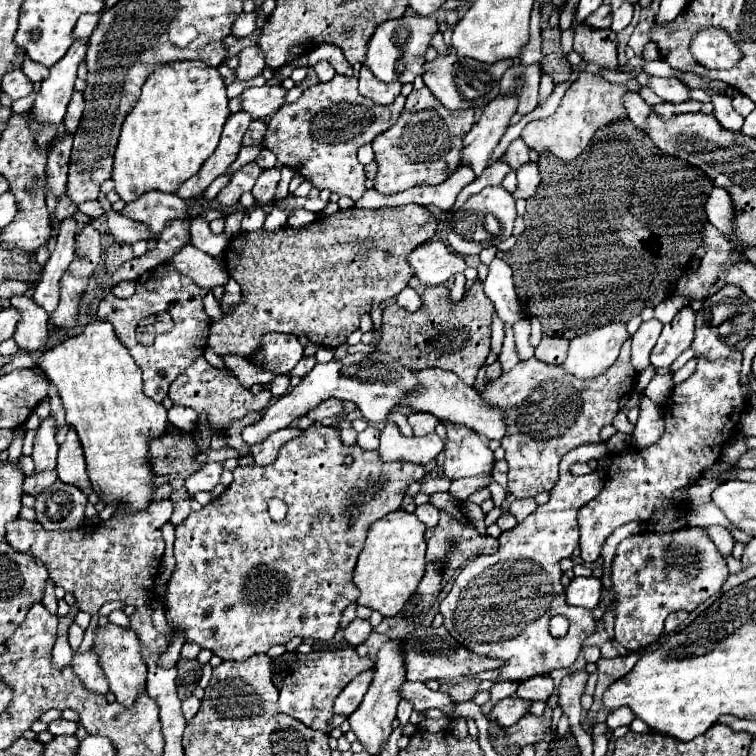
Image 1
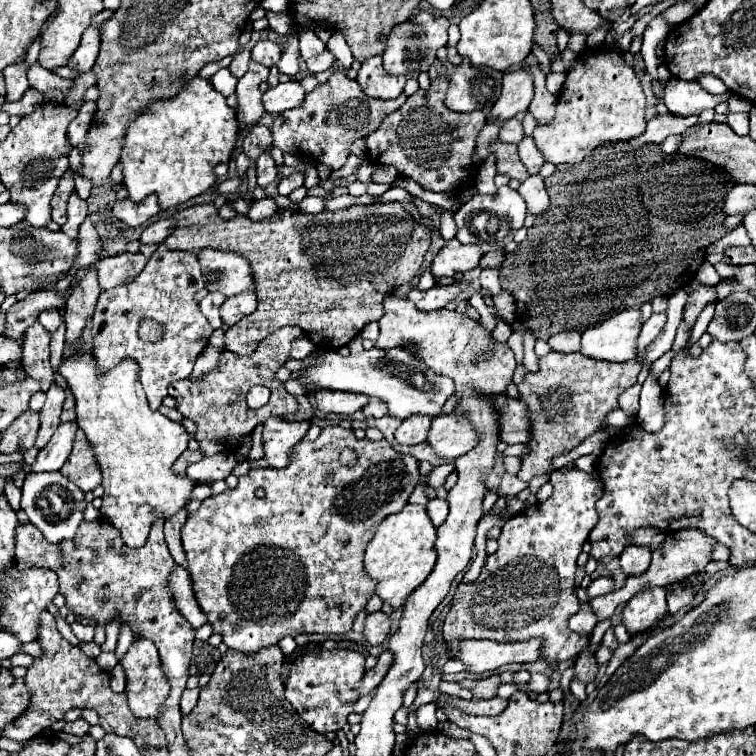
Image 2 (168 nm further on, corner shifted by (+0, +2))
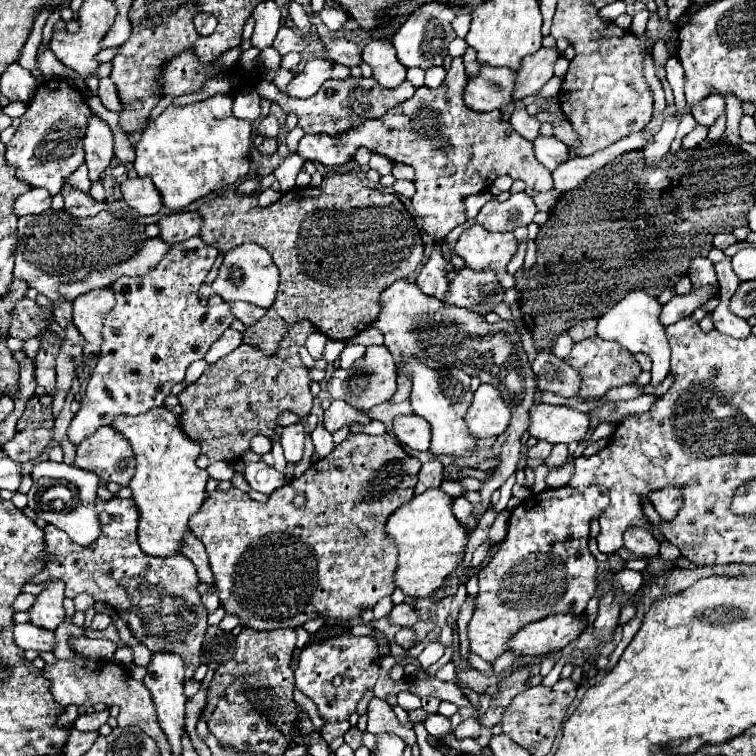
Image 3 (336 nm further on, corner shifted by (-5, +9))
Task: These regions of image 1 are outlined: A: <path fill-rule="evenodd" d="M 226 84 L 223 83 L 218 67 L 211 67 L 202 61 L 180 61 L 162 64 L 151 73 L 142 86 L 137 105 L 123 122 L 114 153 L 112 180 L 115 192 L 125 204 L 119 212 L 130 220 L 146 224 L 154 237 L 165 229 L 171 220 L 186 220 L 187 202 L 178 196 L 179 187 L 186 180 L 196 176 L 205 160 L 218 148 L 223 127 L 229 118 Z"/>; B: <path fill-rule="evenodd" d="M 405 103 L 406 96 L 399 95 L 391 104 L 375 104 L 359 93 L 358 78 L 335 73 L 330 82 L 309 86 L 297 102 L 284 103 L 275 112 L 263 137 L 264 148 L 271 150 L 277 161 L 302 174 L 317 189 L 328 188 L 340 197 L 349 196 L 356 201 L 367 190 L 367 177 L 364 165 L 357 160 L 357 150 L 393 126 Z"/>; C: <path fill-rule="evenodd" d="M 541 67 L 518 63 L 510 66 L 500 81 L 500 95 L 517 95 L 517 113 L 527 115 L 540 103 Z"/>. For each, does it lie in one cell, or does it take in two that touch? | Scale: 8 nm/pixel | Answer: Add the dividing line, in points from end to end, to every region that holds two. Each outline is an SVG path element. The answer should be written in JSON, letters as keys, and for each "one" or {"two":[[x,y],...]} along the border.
{"A":{"two":[[177,193],[151,190],[125,204]]},"B":"one","C":"one"}

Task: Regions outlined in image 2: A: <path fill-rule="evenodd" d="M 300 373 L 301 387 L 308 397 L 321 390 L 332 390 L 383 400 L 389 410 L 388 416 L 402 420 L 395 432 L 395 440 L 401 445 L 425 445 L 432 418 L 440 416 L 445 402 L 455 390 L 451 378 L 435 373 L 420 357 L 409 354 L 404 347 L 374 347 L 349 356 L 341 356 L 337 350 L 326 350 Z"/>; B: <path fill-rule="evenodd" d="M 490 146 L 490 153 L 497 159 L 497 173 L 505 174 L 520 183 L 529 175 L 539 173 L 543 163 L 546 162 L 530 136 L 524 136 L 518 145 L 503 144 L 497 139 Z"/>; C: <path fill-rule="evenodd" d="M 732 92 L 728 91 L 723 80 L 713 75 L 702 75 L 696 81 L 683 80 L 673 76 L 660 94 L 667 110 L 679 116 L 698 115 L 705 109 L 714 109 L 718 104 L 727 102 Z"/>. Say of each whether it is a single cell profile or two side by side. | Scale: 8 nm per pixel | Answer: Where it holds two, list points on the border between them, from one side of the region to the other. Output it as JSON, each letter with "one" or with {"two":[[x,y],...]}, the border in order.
{"A":{"two":[[431,419],[426,414],[417,413],[405,417],[402,421]]},"B":{"two":[[517,145],[518,158],[529,174]]},"C":{"two":[[695,81],[713,94],[727,91]]}}

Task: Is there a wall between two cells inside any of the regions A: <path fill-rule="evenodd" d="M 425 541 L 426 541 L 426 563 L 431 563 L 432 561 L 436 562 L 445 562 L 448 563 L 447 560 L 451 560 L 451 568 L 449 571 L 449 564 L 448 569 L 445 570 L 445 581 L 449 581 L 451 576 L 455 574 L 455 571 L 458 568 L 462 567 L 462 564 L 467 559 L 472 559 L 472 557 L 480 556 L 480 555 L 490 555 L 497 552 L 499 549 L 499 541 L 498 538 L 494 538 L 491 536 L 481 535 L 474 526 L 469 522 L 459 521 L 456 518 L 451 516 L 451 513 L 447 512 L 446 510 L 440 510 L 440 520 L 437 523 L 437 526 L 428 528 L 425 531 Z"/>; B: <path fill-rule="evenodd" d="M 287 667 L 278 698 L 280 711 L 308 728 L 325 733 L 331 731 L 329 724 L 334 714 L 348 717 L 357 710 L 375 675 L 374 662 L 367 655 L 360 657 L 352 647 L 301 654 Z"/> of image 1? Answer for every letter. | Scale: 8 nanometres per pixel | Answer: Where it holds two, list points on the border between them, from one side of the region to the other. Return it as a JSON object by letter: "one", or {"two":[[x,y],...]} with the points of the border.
{"A":"one","B":{"two":[[373,667],[362,670],[336,696],[333,702],[334,713]]}}

